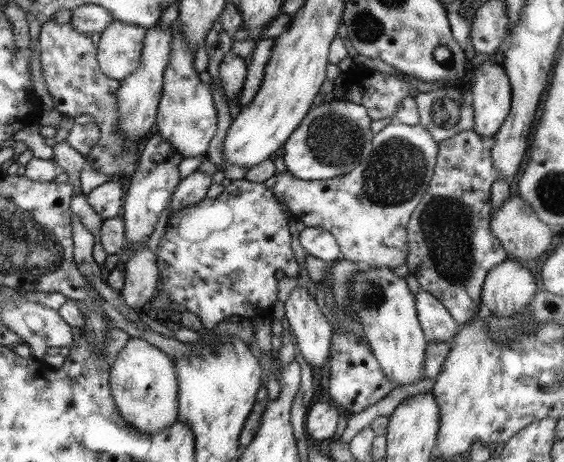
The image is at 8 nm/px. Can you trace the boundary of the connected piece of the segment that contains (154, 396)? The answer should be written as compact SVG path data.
M129 338L111 362L108 379L110 396L128 426L144 434L154 434L177 419L177 380L171 359L142 339Z

